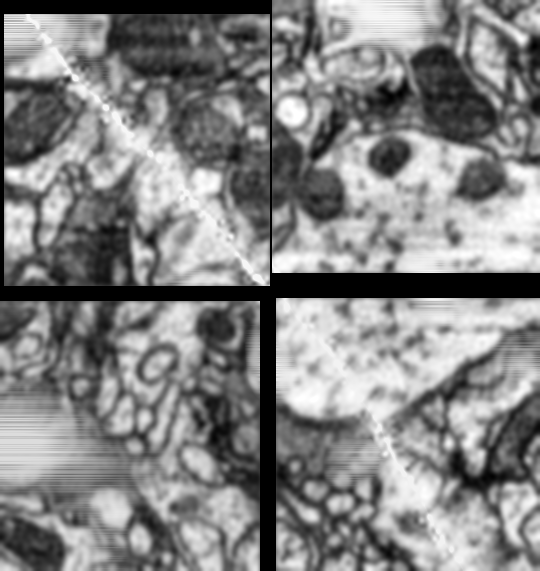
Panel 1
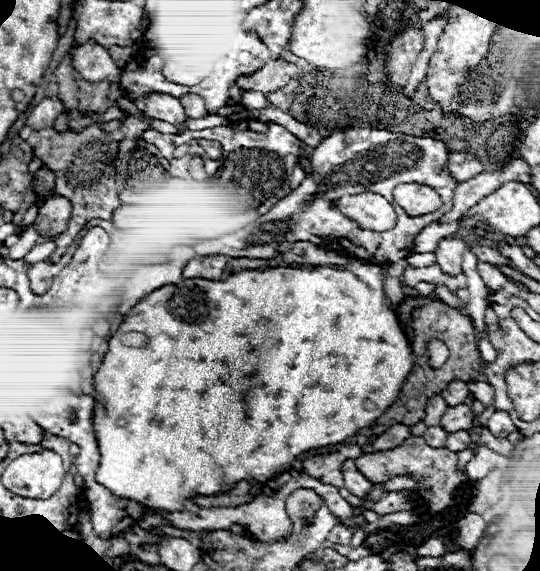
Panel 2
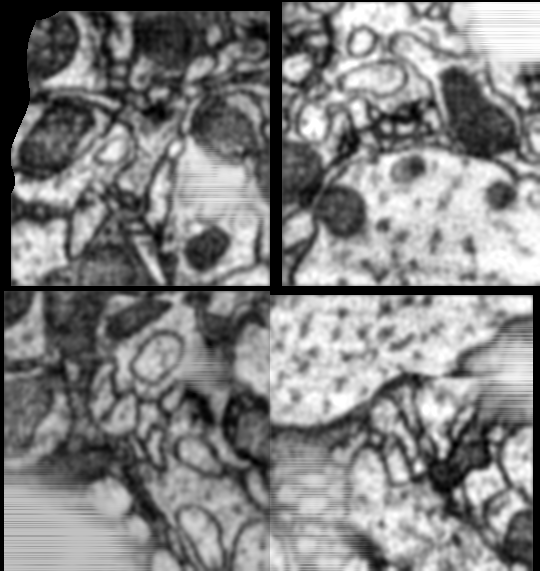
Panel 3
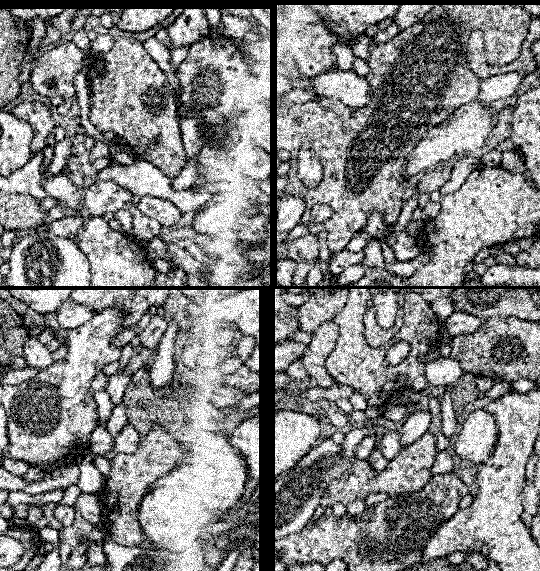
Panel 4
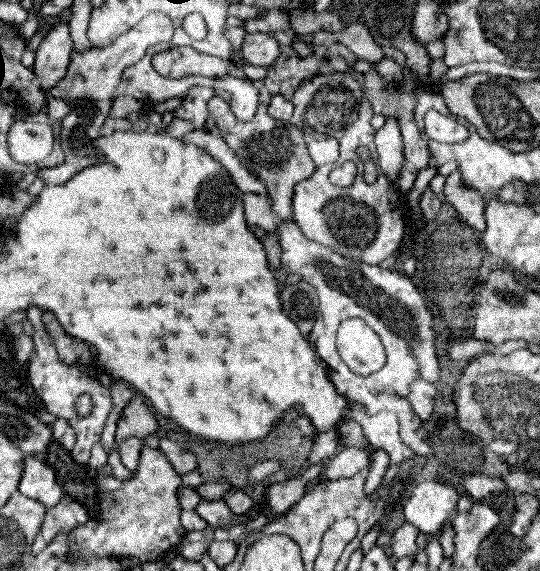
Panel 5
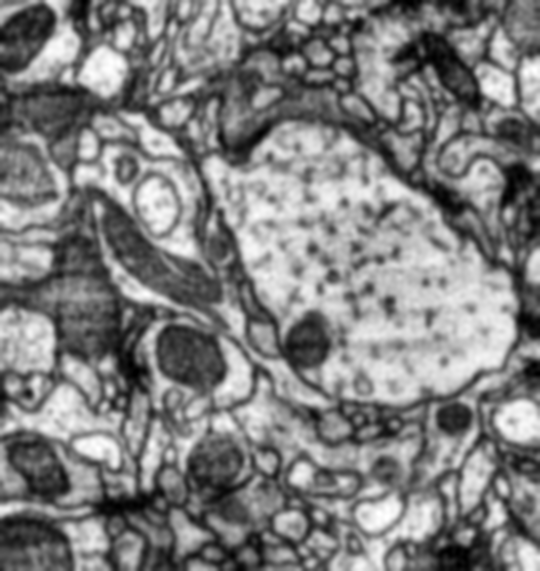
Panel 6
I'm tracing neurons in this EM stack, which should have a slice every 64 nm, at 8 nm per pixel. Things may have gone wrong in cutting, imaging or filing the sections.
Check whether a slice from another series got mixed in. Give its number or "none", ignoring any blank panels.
4

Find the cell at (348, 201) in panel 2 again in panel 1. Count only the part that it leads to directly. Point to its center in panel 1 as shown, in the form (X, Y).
(158, 363)

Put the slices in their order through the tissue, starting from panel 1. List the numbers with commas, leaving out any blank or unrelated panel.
1, 3, 5, 6, 2

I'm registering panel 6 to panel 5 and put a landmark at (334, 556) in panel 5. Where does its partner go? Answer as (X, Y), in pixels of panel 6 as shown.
(197, 15)

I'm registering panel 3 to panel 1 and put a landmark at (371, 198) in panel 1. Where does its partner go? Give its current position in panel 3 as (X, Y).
(393, 211)

